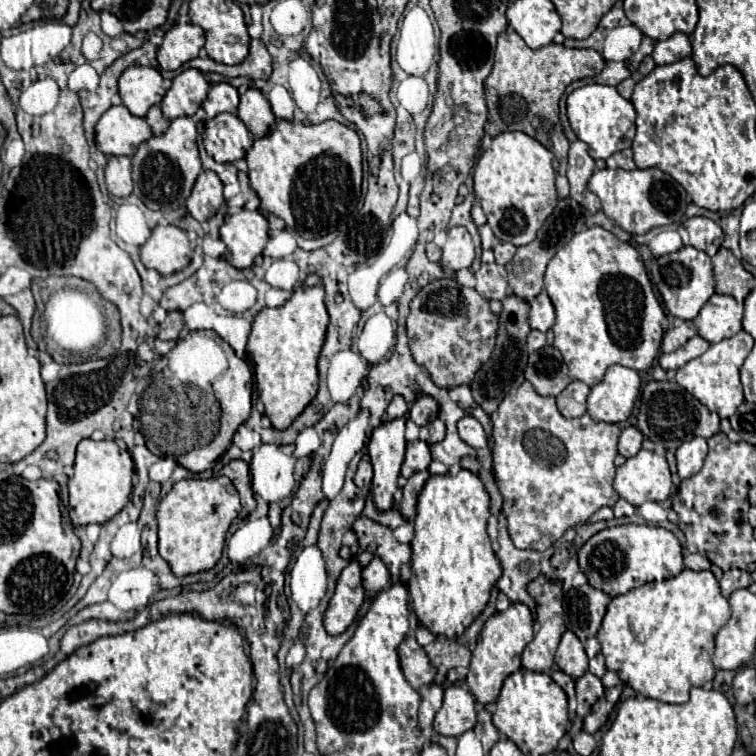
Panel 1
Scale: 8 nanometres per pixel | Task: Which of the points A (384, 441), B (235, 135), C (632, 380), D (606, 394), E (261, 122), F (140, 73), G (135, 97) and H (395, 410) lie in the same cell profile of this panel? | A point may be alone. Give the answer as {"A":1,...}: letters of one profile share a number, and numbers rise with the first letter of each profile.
{"A":1,"B":2,"C":3,"D":3,"E":4,"F":5,"G":5,"H":6}

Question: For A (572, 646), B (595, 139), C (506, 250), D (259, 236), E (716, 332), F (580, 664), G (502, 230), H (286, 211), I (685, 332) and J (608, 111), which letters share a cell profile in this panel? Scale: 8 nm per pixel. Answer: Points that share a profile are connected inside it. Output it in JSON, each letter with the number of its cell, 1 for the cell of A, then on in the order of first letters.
{"A":1,"B":2,"C":3,"D":4,"E":5,"F":1,"G":6,"H":7,"I":8,"J":2}

